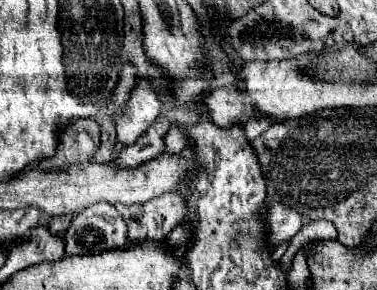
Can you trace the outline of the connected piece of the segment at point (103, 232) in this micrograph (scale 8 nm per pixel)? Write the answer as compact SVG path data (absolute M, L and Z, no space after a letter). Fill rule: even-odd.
M99 202L77 214L65 232L67 256L101 254L129 246L127 222L109 202Z

